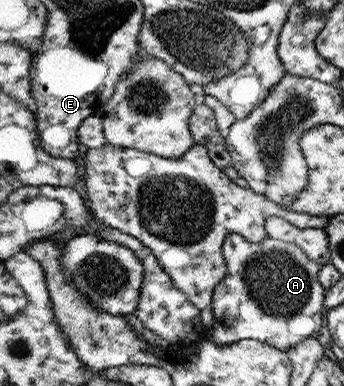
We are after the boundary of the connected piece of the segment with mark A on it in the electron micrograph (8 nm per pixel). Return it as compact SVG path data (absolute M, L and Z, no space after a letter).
M235 234L225 240L222 254L227 266L227 275L214 292L216 322L211 326L210 342L229 345L244 339L252 339L287 352L303 343L305 338L310 339L310 336L323 326L325 287L319 280L321 267L317 261L307 257L300 246L276 240L268 235L260 244L254 244Z

